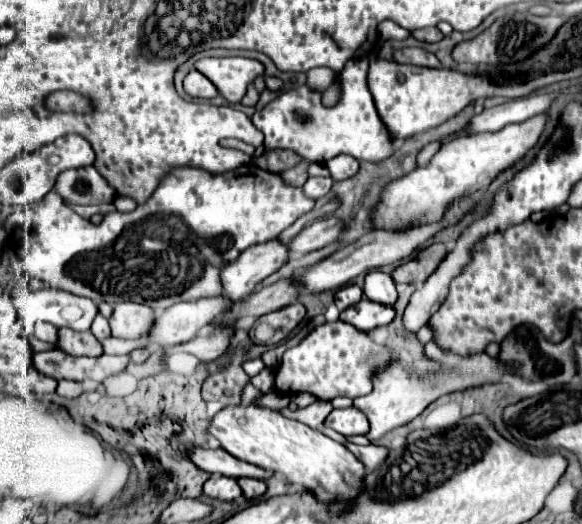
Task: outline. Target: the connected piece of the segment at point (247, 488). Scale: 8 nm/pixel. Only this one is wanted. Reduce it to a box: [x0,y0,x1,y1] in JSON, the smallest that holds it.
[237,478,267,500]

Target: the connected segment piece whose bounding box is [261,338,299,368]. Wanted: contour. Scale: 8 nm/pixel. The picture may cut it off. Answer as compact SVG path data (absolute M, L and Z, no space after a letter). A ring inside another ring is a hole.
M293 338L293 340L287 340L287 342L283 342L283 344L279 344L279 346L271 348L271 350L267 350L267 352L261 356L261 358L263 358L263 362L265 362L265 366L267 366L267 368L275 368L275 366L279 364L279 360L281 360L283 352L285 352L287 348L295 346L297 342L299 342L299 338Z

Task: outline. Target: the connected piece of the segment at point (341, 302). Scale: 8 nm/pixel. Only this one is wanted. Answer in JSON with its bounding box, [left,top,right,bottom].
[335,284,363,312]

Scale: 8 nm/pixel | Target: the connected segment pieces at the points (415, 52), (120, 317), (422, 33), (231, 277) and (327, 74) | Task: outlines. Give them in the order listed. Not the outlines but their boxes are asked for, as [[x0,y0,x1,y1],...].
[[393,48,441,68],[109,302,153,338],[411,28,443,42],[219,240,289,302],[307,68,335,88]]

